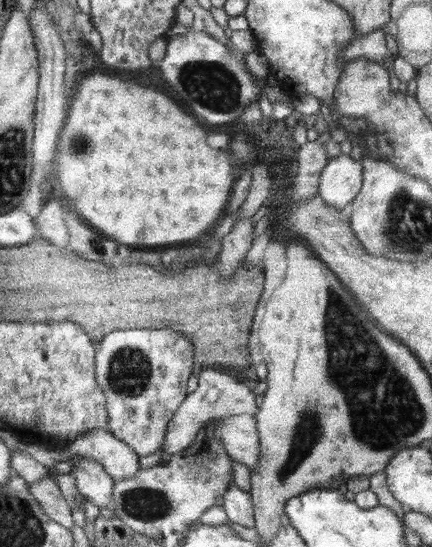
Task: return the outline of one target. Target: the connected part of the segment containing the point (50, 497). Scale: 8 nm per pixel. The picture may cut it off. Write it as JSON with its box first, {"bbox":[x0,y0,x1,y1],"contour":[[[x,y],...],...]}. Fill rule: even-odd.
{"bbox":[30,474,76,529],"contour":[[[53,474],[47,478],[42,478],[39,482],[34,482],[30,489],[44,508],[44,512],[52,520],[59,522],[61,526],[68,529],[76,526],[72,516],[72,508],[69,506],[65,495],[62,494],[59,483]]]}

